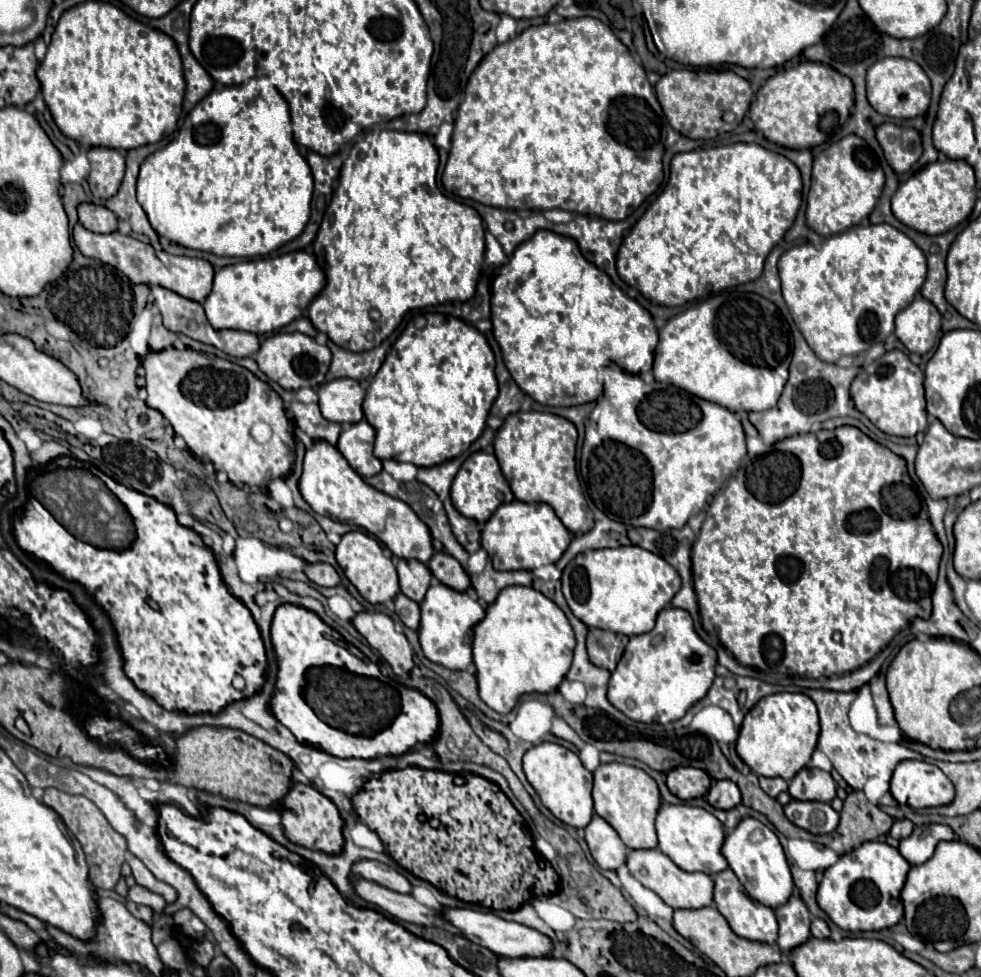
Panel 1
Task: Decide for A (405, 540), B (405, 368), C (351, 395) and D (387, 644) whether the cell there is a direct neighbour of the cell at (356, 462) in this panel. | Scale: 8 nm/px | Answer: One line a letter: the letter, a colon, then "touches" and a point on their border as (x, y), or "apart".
A: touches (348, 463)
B: touches (374, 439)
C: touches (353, 423)
D: apart

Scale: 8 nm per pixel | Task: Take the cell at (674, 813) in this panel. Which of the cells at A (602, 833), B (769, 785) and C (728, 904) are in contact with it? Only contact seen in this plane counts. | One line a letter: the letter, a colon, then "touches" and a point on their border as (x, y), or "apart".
A: apart
B: apart
C: touches (720, 871)

